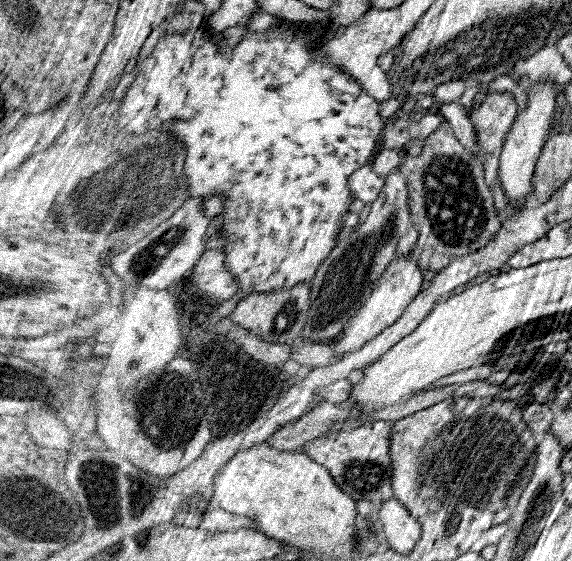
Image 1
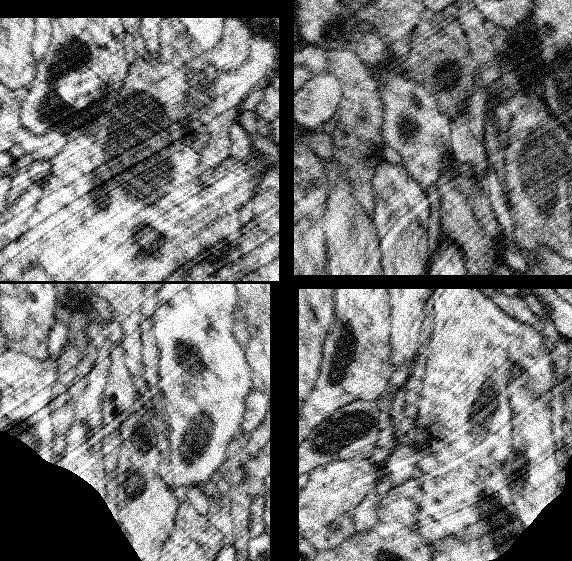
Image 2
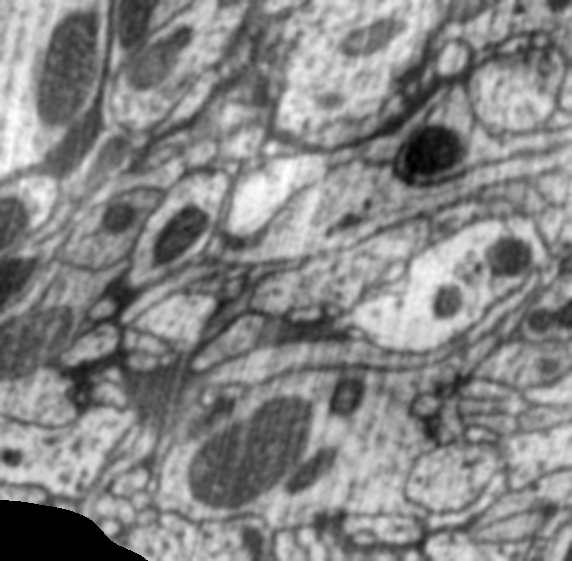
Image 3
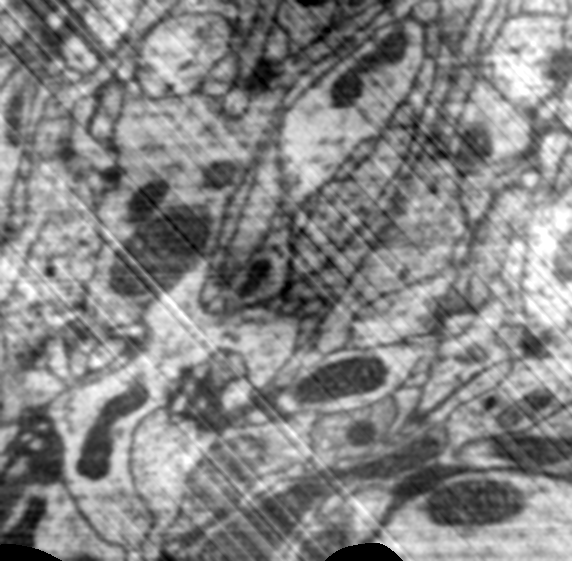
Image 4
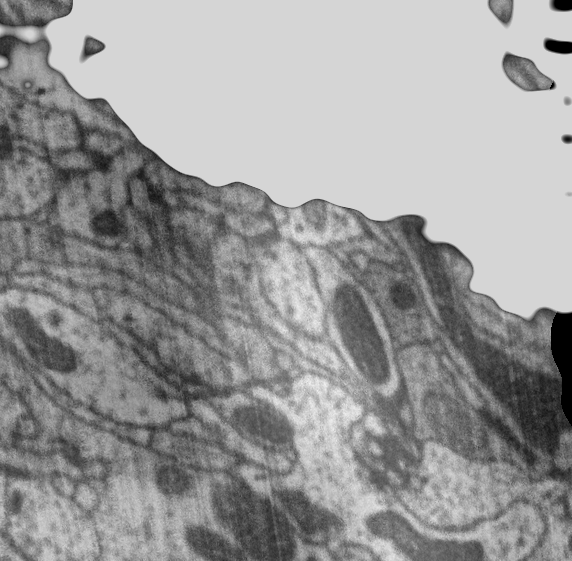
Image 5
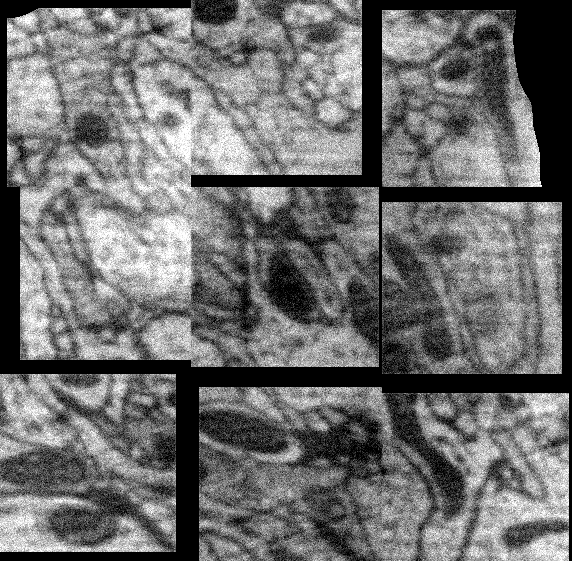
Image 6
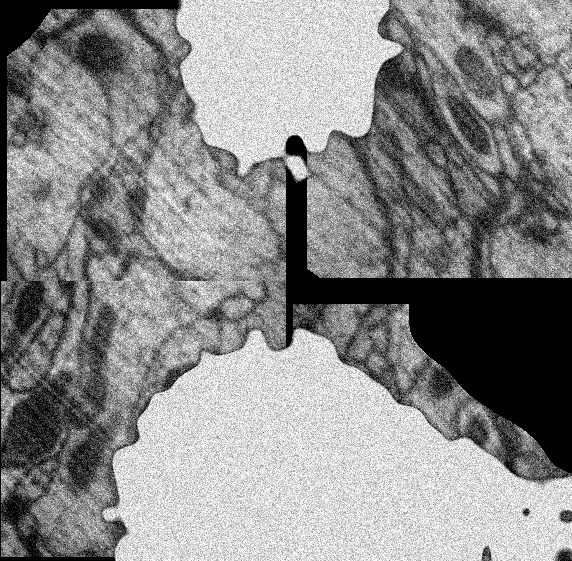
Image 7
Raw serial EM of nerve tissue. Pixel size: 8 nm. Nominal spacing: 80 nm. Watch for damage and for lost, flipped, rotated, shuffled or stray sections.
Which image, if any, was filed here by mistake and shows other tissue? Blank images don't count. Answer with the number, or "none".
1

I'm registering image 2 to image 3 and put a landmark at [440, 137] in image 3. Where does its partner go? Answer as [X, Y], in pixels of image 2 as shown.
[353, 435]

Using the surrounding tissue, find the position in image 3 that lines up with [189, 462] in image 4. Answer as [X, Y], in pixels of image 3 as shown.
[31, 373]

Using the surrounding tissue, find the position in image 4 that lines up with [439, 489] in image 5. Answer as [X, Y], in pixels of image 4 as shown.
[167, 443]

